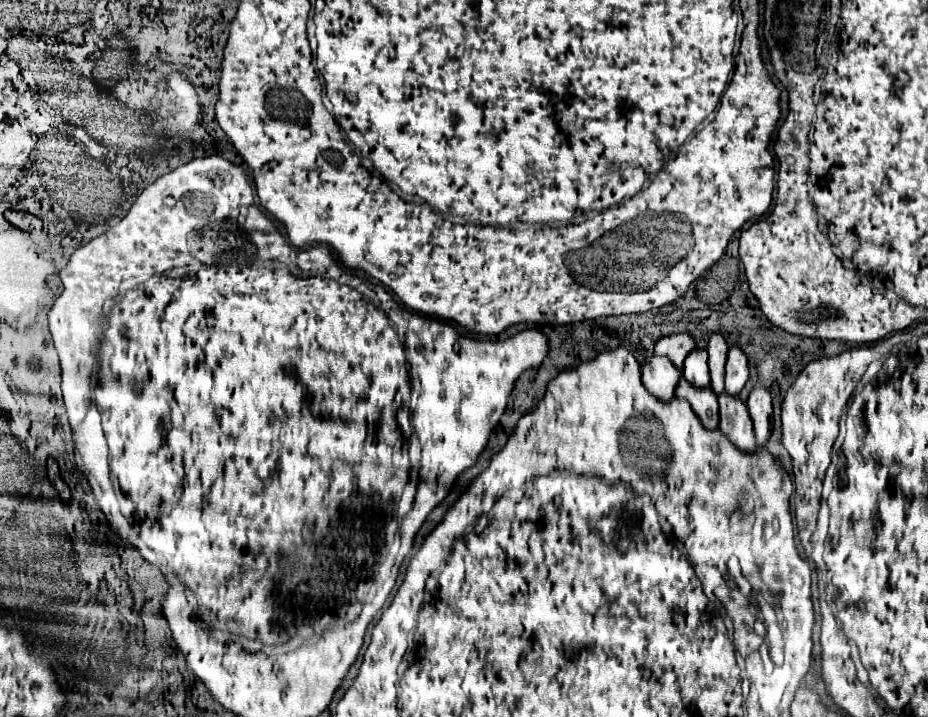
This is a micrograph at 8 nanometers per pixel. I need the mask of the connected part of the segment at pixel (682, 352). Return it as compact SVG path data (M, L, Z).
M681 332L681 334L671 334L661 338L655 344L655 354L657 356L667 356L669 360L673 360L673 364L683 366L683 360L689 352L693 352L697 348L695 338L689 332Z

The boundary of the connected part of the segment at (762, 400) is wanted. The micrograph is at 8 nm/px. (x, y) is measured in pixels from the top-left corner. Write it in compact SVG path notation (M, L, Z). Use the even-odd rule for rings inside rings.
M755 386L753 392L749 394L747 406L749 406L749 414L751 414L753 424L755 424L757 446L765 446L765 442L771 436L771 414L773 414L769 390L763 386Z

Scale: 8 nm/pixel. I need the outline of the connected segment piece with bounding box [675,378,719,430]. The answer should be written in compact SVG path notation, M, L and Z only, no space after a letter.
M681 378L681 384L677 384L677 398L685 398L693 412L699 416L701 424L705 424L705 428L713 430L719 426L719 404L717 404L717 396L711 388L697 388L693 384L689 384L687 380Z

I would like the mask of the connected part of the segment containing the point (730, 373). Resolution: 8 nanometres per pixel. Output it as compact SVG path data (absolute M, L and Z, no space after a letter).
M733 346L729 350L725 366L725 392L737 396L747 380L749 380L749 360L737 346Z

